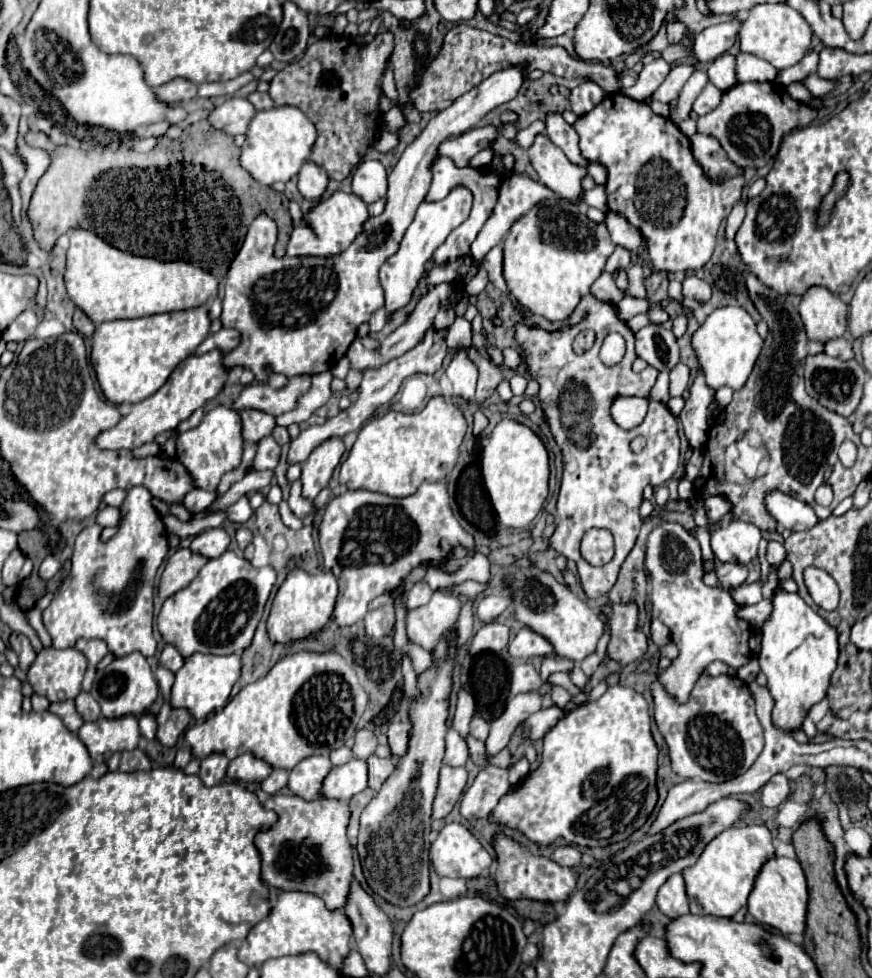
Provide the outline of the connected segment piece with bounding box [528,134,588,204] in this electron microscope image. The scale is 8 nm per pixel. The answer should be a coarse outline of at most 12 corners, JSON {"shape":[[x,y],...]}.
{"shape":[[546,134],[528,150],[538,180],[560,198],[582,200],[586,168]]}

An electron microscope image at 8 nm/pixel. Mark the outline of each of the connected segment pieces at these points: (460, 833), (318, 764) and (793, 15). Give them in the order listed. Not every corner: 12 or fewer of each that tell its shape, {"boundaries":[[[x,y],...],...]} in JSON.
{"boundaries":[[[462,824],[430,846],[438,876],[476,878],[490,854]],[[326,756],[304,758],[290,770],[290,792],[308,802],[332,770]],[[756,4],[740,52],[784,70],[802,60],[812,30],[788,4]]]}

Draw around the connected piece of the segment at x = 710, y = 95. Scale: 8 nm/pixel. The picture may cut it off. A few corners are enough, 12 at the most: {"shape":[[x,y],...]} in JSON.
{"shape":[[712,82],[704,86],[694,102],[698,116],[708,114],[720,104],[722,90]]}

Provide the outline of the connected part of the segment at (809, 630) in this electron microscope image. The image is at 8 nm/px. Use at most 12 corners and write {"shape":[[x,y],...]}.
{"shape":[[778,592],[758,660],[774,726],[802,728],[836,670],[836,630]]}

